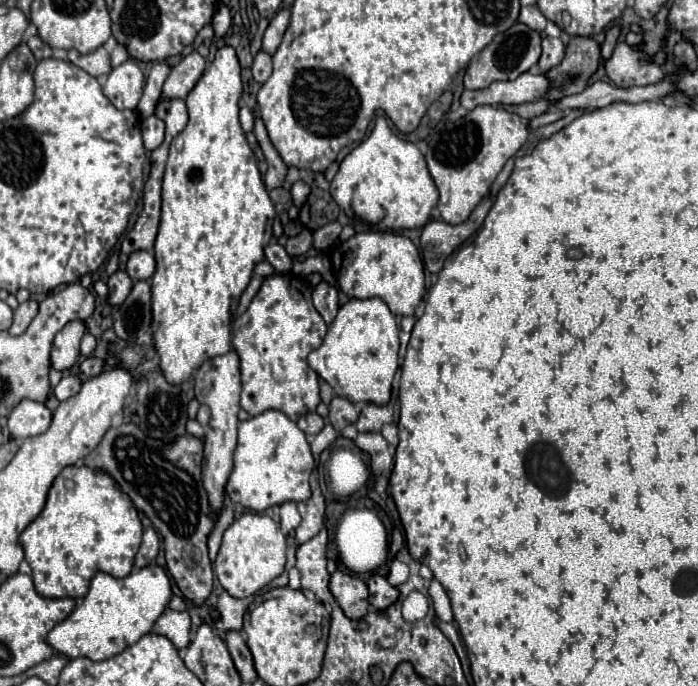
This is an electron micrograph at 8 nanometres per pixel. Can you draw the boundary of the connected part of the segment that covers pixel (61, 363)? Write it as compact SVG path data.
M75 319L71 323L67 323L53 341L53 351L51 351L51 365L59 371L69 369L71 365L75 365L77 357L79 357L79 341L85 333L85 323Z

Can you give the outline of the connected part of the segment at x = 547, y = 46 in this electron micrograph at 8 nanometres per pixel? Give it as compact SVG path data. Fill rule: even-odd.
M545 37L543 39L543 53L539 59L539 71L547 73L549 69L553 69L555 65L559 65L559 61L563 59L565 47L561 43L561 39L553 39L553 37Z

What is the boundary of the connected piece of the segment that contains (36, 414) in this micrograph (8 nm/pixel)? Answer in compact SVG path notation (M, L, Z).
M21 401L11 417L9 417L9 431L13 439L27 439L33 435L41 435L47 431L49 423L51 423L51 411L37 401Z

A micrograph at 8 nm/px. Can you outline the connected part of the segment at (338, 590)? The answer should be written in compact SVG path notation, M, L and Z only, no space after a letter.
M335 571L331 573L329 579L329 591L347 617L359 619L367 613L369 593L367 593L367 585L359 577L347 575L343 571Z

